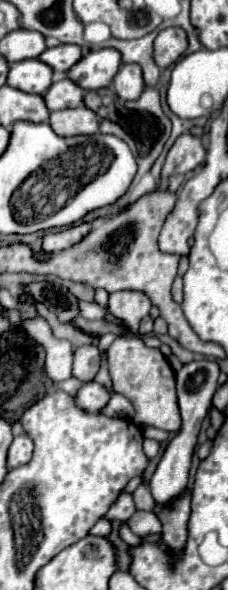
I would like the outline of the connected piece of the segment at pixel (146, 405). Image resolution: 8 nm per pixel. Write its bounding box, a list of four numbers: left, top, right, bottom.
[108,338,182,434]

